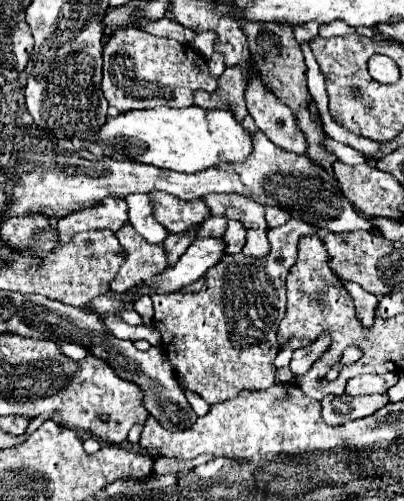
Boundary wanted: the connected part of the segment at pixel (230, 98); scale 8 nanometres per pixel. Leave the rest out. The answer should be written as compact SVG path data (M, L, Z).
M226 68L220 78L218 78L218 90L208 94L208 92L196 92L194 94L194 102L200 106L200 108L228 108L234 112L236 120L244 120L248 116L246 112L246 104L244 104L244 92L246 92L246 76L244 76L244 70L242 68Z

